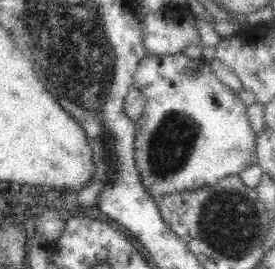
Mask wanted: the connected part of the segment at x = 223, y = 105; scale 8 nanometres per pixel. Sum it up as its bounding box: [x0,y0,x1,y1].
[131,52,255,200]

